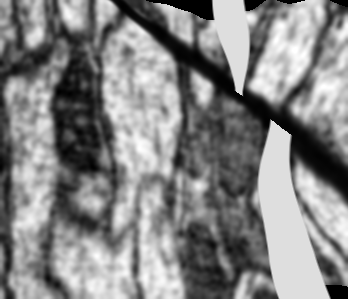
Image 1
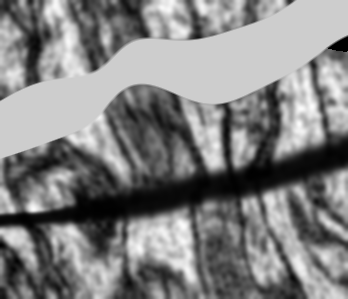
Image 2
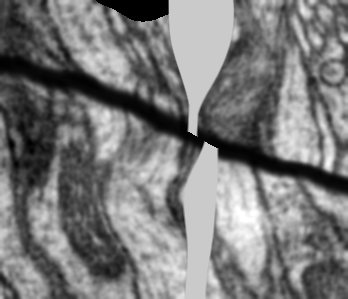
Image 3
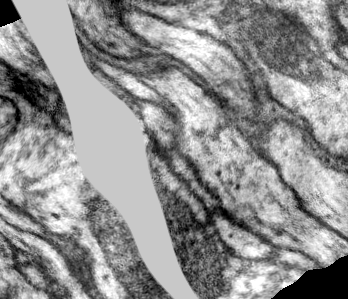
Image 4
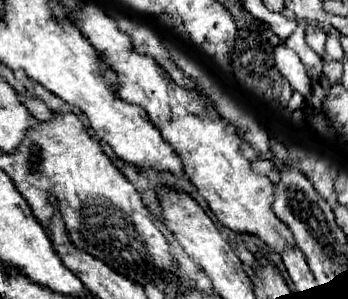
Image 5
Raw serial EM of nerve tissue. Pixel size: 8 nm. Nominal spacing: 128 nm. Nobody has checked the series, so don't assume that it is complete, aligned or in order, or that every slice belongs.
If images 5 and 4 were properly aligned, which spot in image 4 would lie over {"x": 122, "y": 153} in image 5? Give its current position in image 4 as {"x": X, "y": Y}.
{"x": 264, "y": 104}

